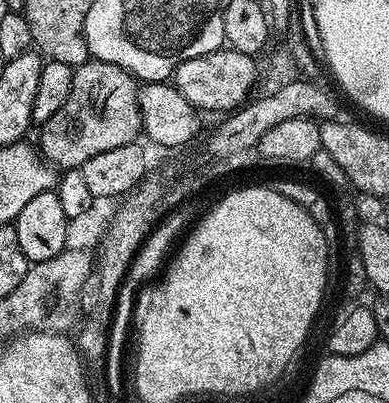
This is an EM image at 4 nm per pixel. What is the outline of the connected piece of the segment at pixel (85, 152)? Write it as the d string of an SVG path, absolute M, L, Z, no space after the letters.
M91 60L83 66L74 67L72 76L72 92L68 92L68 100L56 111L47 122L41 123L42 146L41 155L55 167L63 171L81 168L92 156L100 156L108 148L120 148L124 144L135 141L143 133L142 108L138 102L140 95L134 75L116 64L108 64Z

